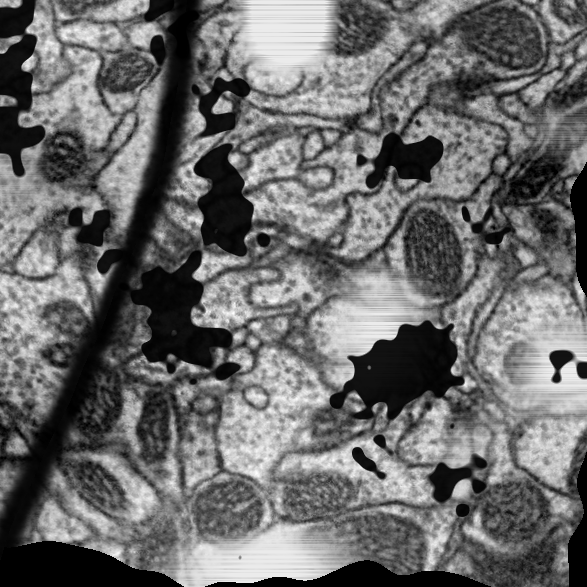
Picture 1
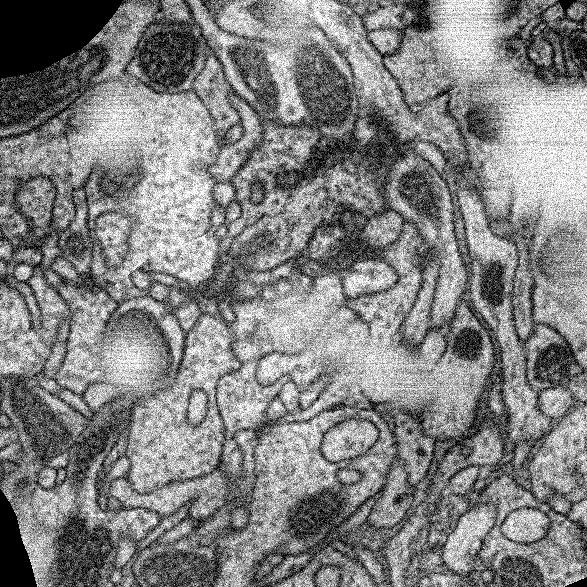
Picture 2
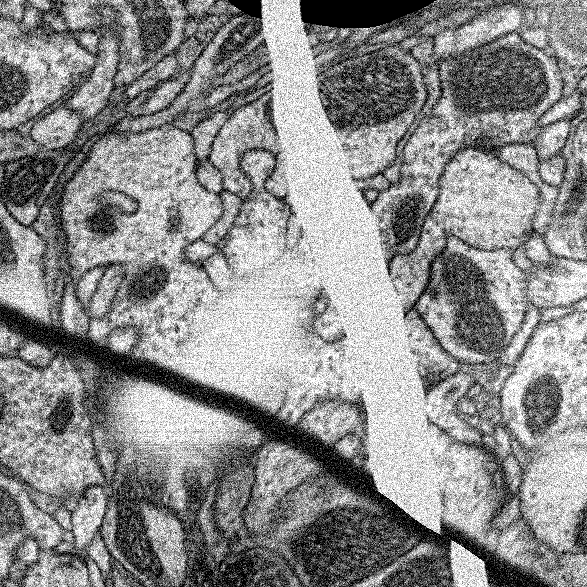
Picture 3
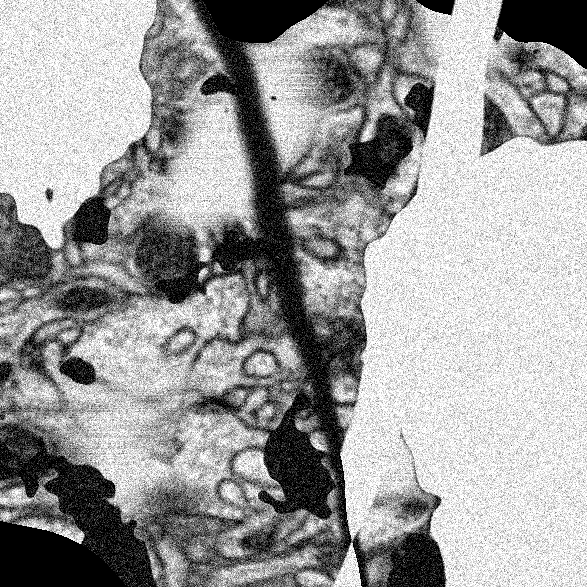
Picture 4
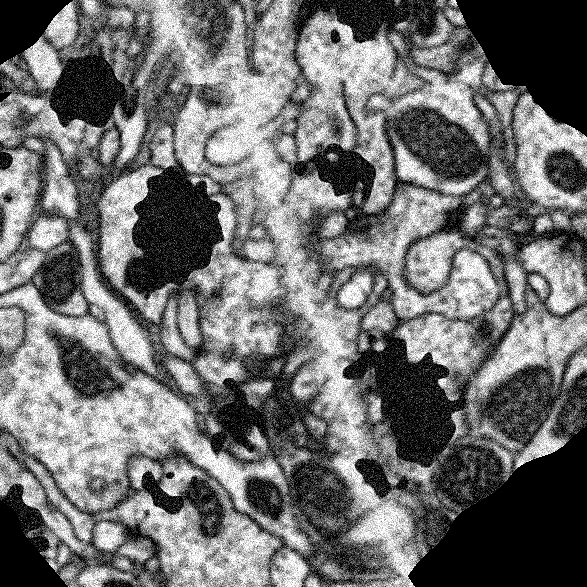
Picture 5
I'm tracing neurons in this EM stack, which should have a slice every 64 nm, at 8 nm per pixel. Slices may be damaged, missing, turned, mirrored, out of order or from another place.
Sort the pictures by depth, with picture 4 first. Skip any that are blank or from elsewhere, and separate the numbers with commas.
4, 2, 1, 5, 3

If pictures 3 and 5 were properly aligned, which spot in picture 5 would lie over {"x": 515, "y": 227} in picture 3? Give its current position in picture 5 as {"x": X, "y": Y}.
{"x": 389, "y": 47}

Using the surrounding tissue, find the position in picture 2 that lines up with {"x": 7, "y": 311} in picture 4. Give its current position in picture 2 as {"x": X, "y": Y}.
{"x": 62, "y": 488}

